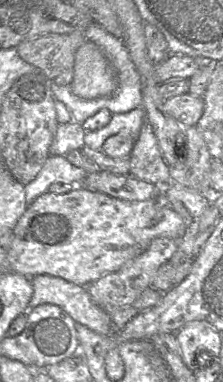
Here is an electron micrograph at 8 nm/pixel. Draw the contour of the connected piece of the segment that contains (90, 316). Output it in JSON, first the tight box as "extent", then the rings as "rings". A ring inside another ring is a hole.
{"extent":[27,274,118,336],"rings":[[[47,274],[31,278],[33,294],[27,314],[41,304],[53,304],[63,309],[76,323],[99,335],[117,336],[118,330],[110,316],[90,298],[87,287]]]}

